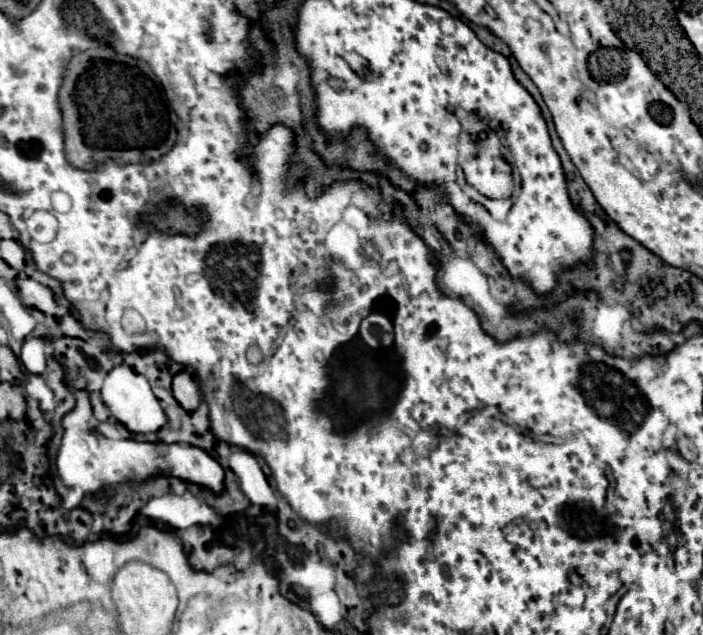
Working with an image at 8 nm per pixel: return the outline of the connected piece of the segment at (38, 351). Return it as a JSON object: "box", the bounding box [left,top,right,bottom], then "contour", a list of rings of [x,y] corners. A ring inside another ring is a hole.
{"box":[19,337,42,373],"contour":[[[28,337],[19,359],[30,373],[42,373],[42,337]]]}

